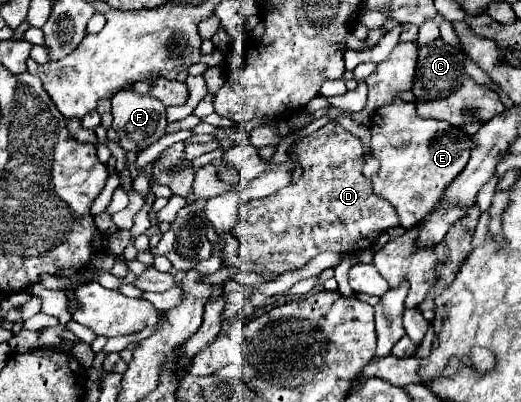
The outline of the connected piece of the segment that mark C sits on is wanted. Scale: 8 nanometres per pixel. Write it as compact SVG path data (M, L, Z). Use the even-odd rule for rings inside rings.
M441 38L435 40L431 46L425 46L425 48L419 50L419 62L417 62L413 94L415 94L417 114L421 118L445 120L455 128L465 126L463 132L469 134L469 136L473 136L479 130L479 126L483 126L483 122L487 122L487 118L499 116L505 110L505 106L501 104L497 94L493 94L485 86L479 86L477 82L473 82L465 74L463 54L453 46L447 46ZM465 110L471 110L479 118L479 122L467 122L465 116L463 116Z

